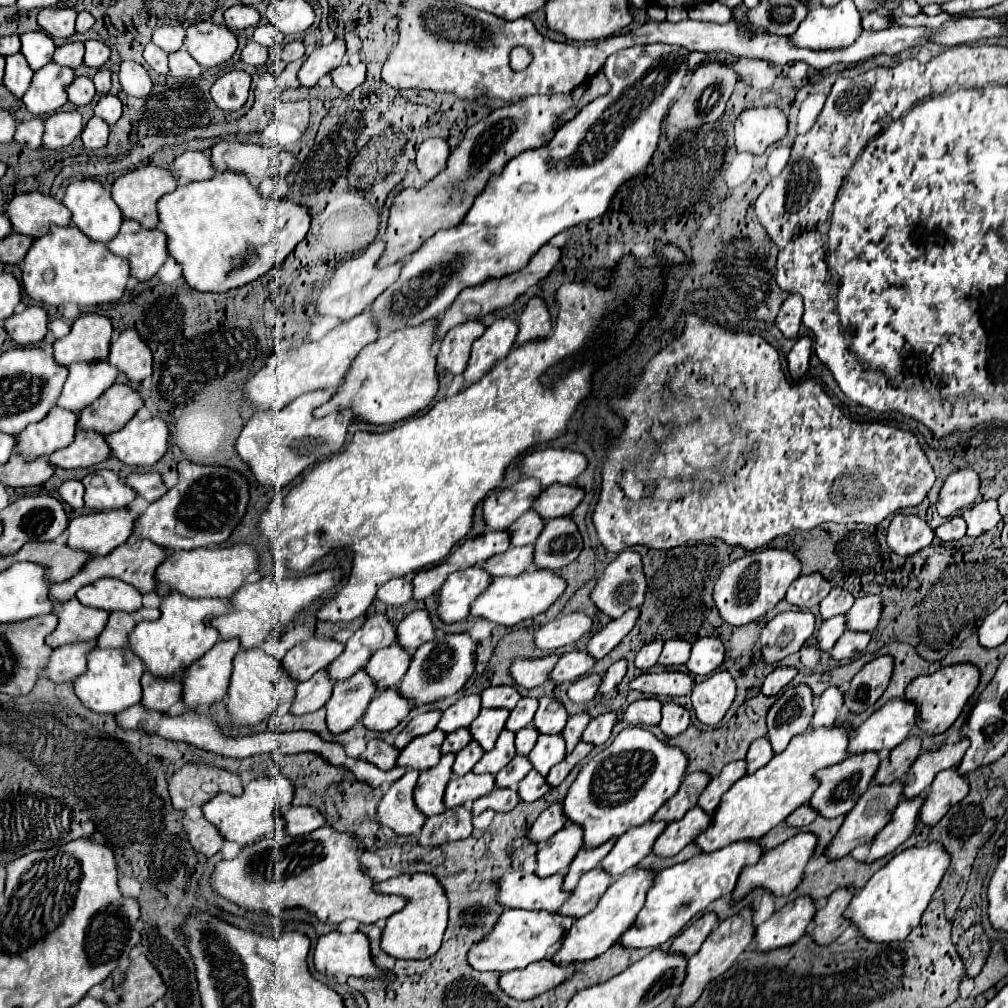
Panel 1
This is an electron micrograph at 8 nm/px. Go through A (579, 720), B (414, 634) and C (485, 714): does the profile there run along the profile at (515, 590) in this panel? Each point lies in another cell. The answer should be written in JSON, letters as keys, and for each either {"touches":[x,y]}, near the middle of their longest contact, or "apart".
{"A":"apart","B":"apart","C":"apart"}

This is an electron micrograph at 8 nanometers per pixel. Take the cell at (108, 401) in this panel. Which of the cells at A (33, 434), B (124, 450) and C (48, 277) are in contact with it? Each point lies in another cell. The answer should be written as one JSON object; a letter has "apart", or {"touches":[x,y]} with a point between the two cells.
{"A":{"touches":[77,421]},"B":{"touches":[122,427]},"C":"apart"}

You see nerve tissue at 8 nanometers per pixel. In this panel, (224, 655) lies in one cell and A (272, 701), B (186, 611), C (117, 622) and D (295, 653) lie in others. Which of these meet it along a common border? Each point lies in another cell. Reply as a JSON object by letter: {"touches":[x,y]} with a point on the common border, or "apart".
{"A":{"touches":[230,675]},"B":{"touches":[202,655]},"C":"apart","D":"apart"}

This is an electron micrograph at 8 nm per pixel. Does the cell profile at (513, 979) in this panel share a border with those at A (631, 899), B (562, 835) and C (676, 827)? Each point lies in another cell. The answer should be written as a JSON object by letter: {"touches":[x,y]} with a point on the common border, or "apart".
{"A":{"touches":[564,964]},"B":"apart","C":"apart"}

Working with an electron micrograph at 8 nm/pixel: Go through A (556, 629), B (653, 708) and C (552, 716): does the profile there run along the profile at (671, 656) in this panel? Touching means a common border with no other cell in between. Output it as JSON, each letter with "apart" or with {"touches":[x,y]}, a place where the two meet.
{"A":"apart","B":"apart","C":"apart"}

